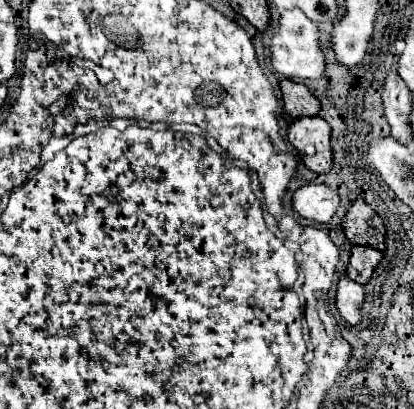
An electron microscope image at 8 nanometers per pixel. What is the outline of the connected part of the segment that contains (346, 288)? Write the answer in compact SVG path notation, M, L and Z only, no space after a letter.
M346 276L340 278L338 288L336 288L336 308L348 324L356 326L360 322L362 302L364 302L364 288Z

